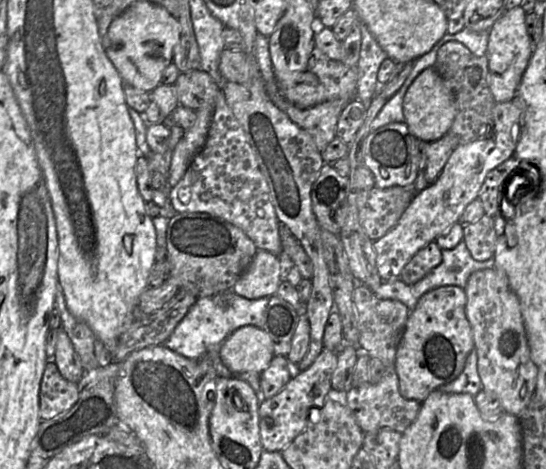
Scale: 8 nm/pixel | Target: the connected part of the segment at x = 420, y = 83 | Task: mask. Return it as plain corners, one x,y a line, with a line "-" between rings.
435,67
423,70
409,86
403,99
403,113
409,132
417,139
431,143
449,132
456,115
455,96

